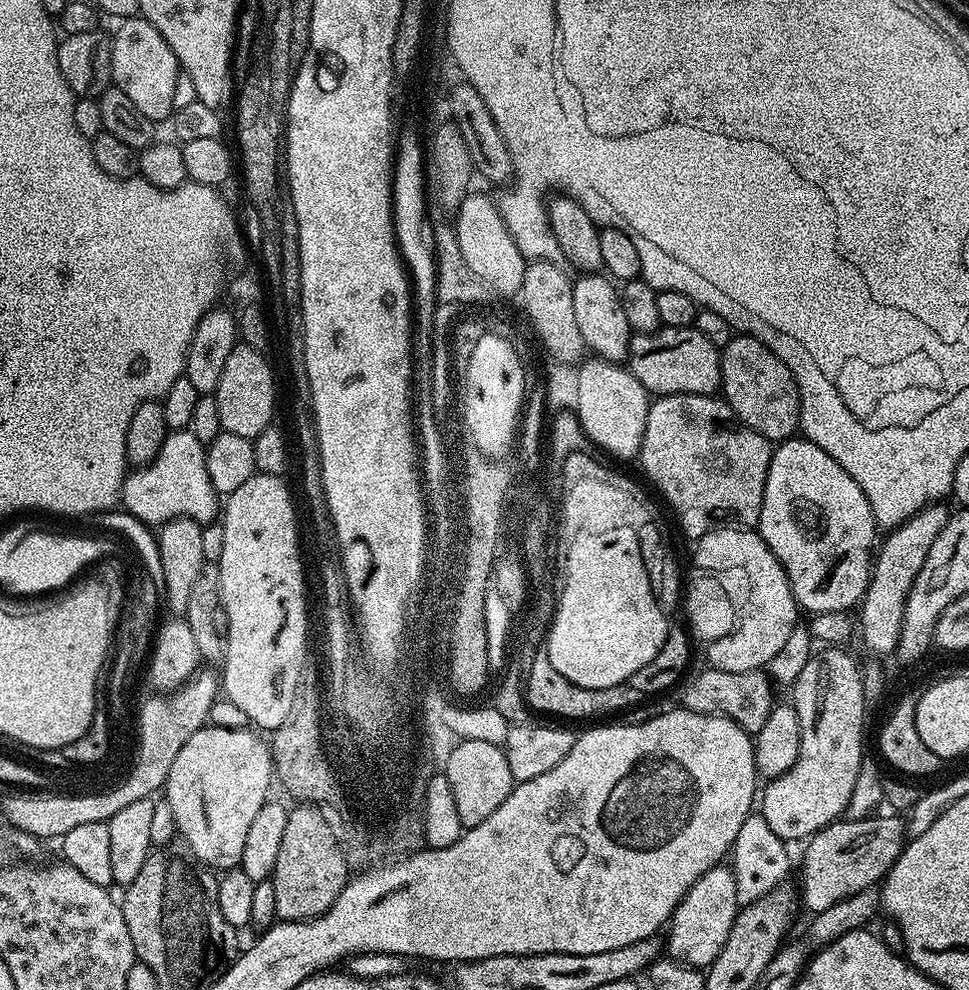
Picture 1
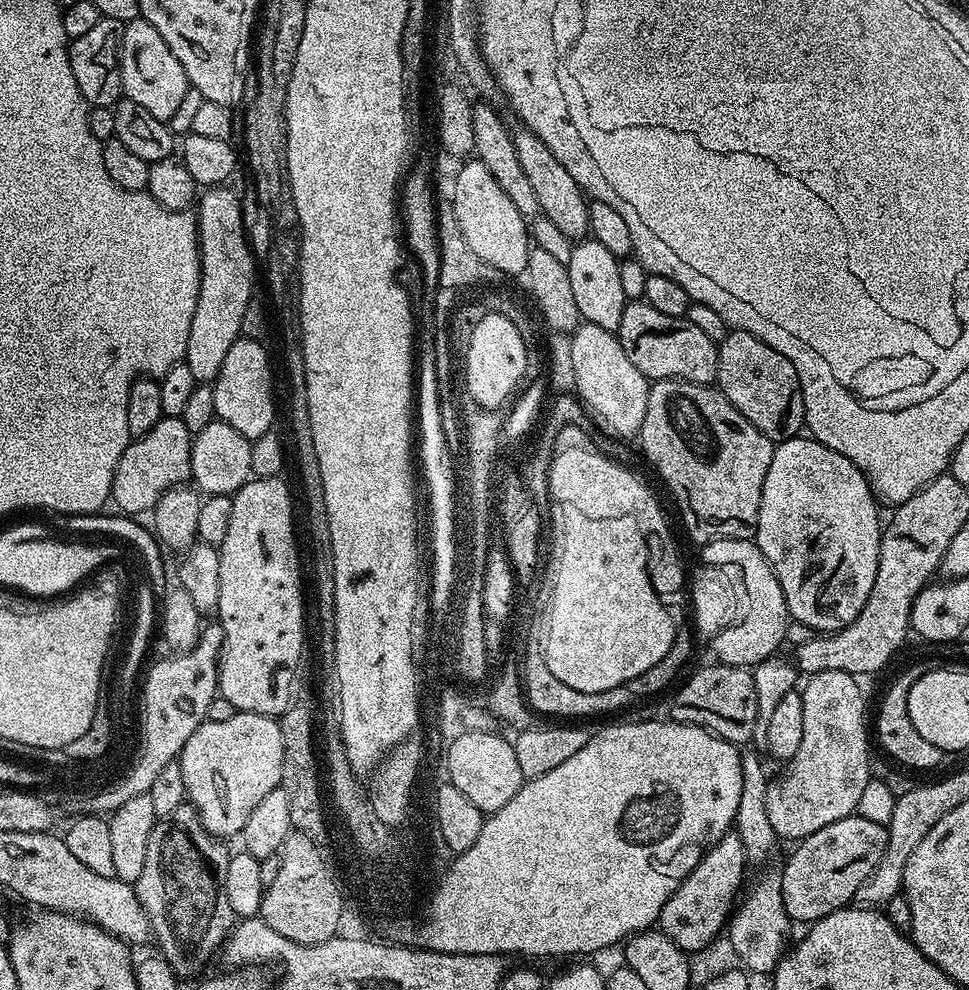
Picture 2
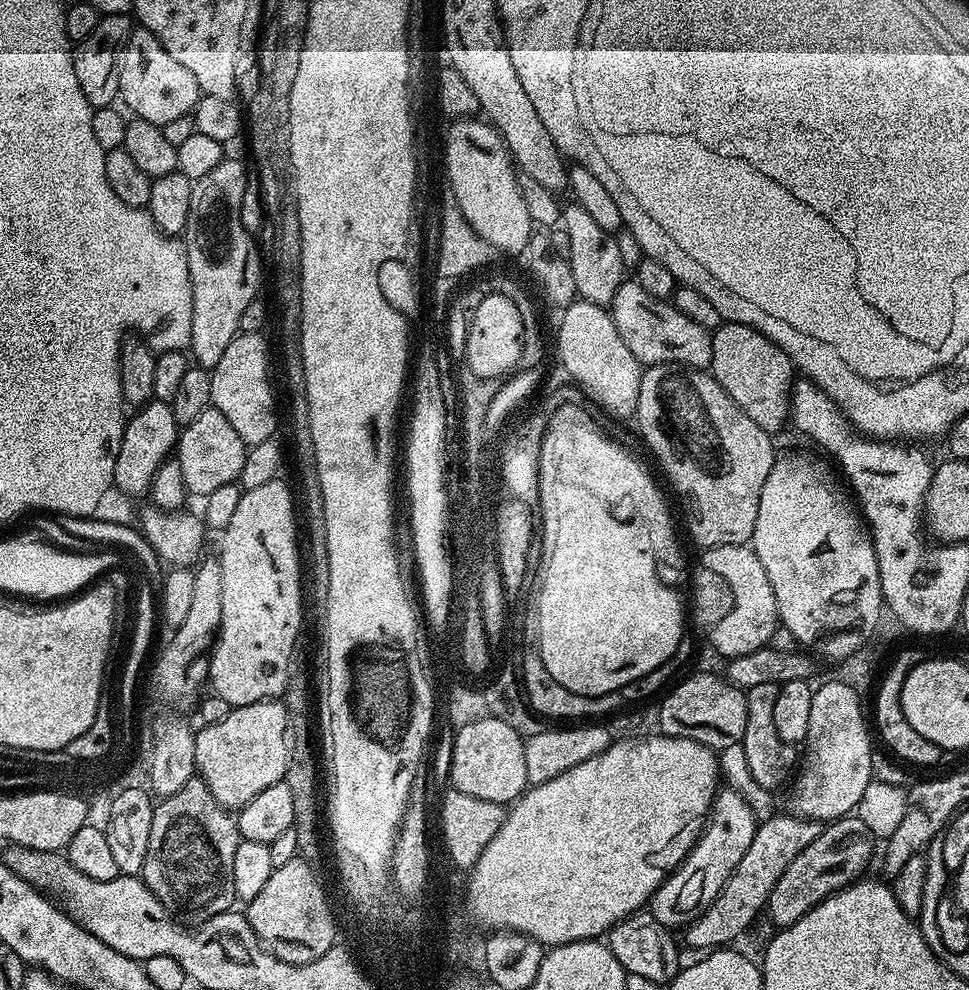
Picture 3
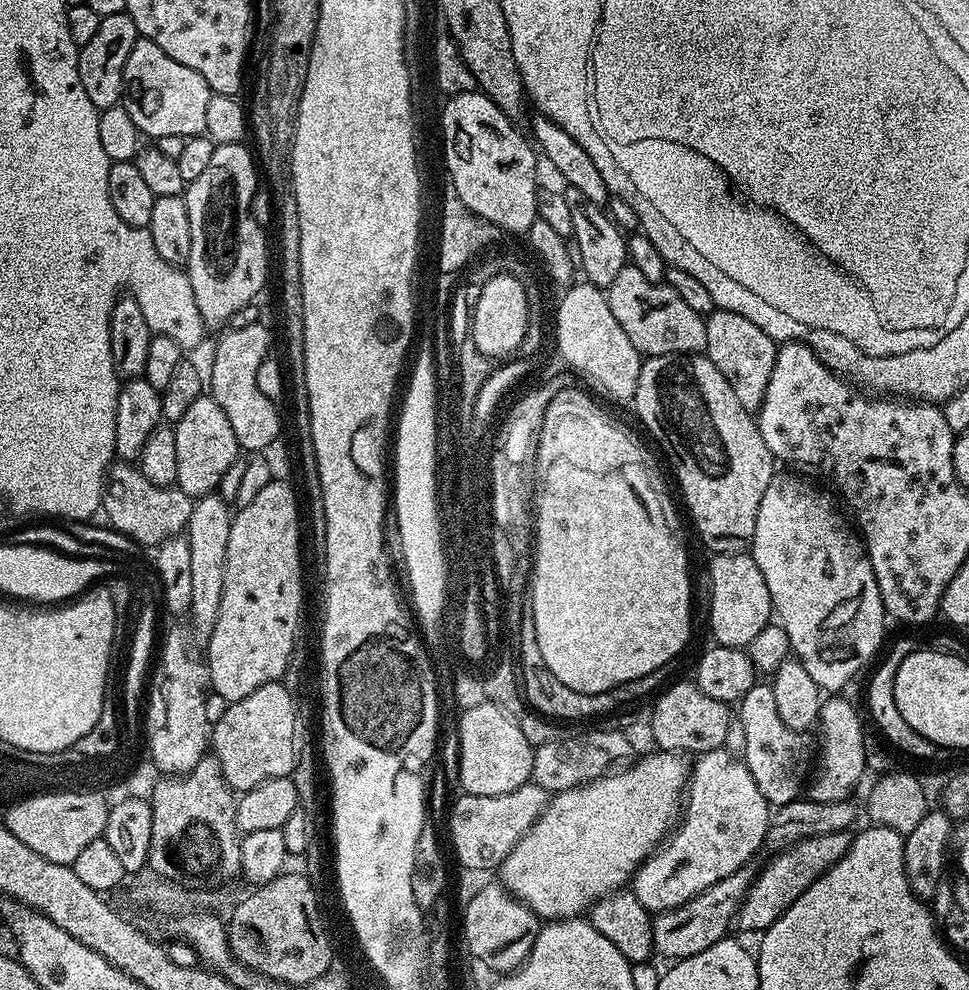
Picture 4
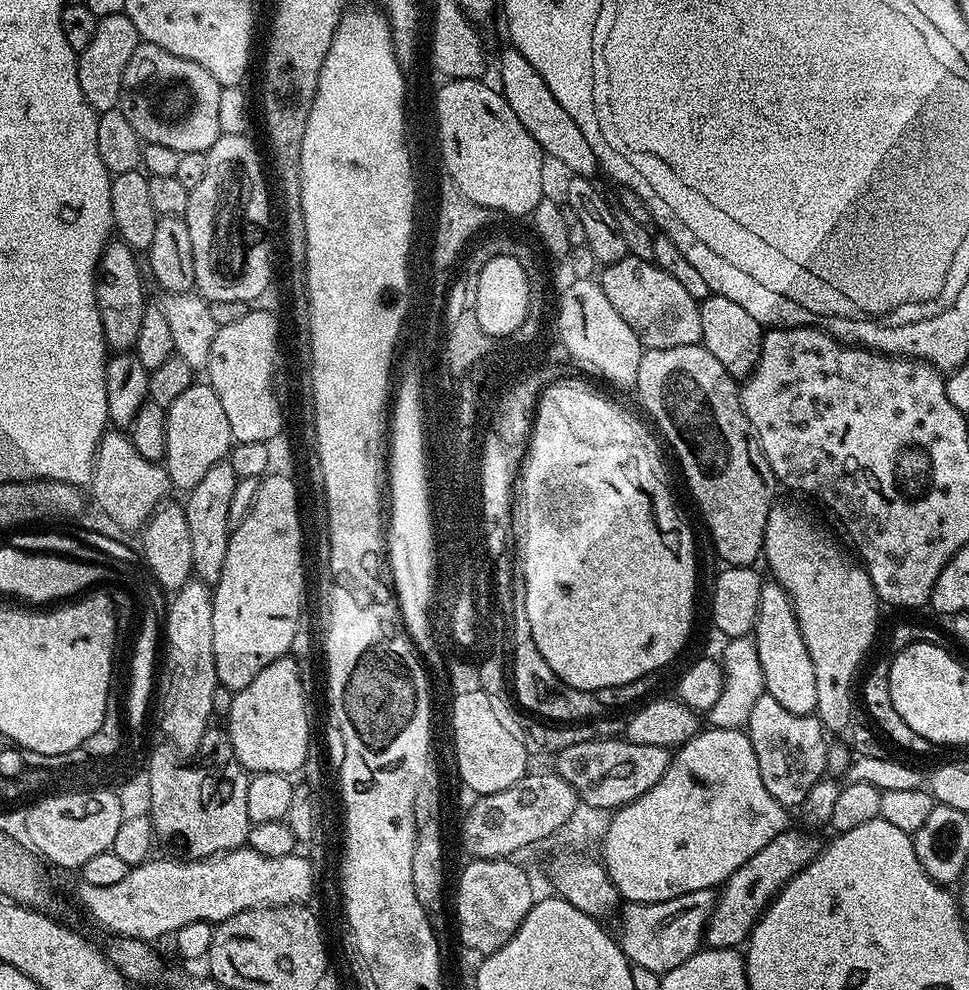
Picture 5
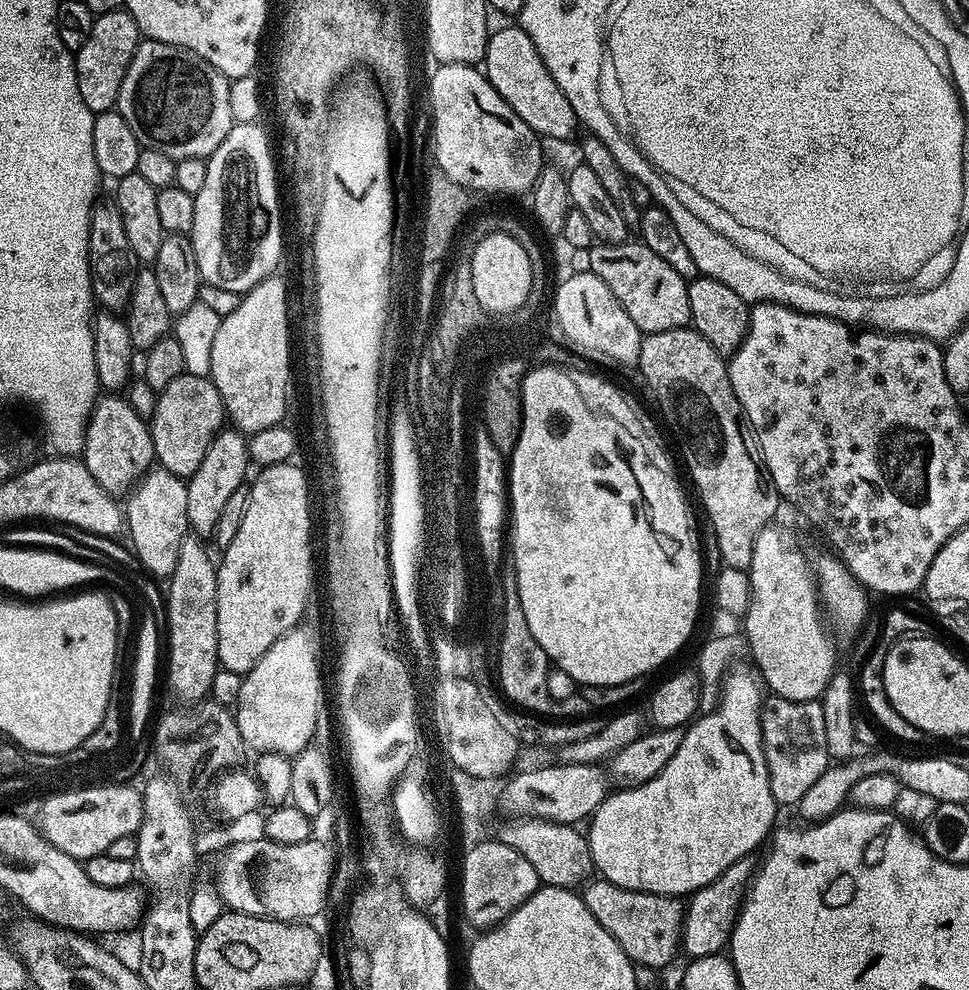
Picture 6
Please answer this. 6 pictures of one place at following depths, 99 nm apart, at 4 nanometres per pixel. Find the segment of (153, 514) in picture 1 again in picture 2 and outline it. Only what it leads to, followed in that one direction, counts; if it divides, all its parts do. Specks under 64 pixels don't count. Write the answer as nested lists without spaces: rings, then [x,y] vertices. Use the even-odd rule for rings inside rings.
[[[165,416],[156,423],[154,430],[135,437],[122,458],[118,458],[111,503],[116,503],[121,513],[132,518],[139,517],[139,512],[151,513],[166,490],[181,487],[191,477],[190,450],[193,435],[190,430],[186,430],[179,416]]]

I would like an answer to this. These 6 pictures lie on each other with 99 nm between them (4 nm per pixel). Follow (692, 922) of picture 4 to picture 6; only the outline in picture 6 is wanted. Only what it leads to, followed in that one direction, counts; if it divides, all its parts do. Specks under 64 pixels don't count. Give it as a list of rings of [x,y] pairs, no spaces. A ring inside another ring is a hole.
[[[603,878],[589,879],[583,885],[582,895],[586,910],[590,910],[590,914],[598,918],[598,926],[602,926],[602,930],[606,930],[606,934],[610,934],[618,946],[622,946],[633,965],[641,964],[661,970],[675,958],[676,952],[678,956],[686,907],[683,899],[626,890]]]

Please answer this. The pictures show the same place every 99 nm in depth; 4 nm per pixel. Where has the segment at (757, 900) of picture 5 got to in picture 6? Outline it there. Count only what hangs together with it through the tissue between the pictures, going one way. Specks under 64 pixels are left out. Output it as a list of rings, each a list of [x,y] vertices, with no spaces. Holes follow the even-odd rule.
[[[743,856],[734,866],[722,870],[714,882],[699,888],[687,897],[684,909],[684,925],[680,935],[680,946],[685,957],[697,960],[703,956],[723,953],[728,947],[728,940],[736,925],[736,916],[740,905],[744,903],[744,894],[752,883],[752,877],[758,867],[752,856]]]

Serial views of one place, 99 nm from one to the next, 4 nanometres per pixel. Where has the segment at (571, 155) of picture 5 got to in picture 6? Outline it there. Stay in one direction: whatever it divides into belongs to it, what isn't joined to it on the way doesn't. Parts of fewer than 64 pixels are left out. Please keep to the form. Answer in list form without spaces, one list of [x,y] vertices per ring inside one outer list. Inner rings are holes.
[[[519,26],[500,28],[488,37],[488,49],[482,61],[482,71],[487,76],[490,86],[498,90],[498,94],[534,130],[537,136],[552,140],[568,140],[578,129],[578,121],[570,102],[566,102],[566,94],[542,62],[538,50],[534,50],[534,42]]]

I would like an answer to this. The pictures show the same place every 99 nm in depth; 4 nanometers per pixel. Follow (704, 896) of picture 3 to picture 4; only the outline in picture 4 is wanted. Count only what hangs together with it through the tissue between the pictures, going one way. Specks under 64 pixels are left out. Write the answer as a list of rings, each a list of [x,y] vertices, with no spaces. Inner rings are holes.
[[[722,747],[712,752],[699,753],[695,760],[688,774],[682,815],[674,831],[651,856],[641,862],[630,881],[631,892],[649,914],[668,912],[682,906],[690,898],[702,894],[702,890],[714,886],[714,882],[722,882],[722,878],[745,867],[749,863],[748,859],[765,845],[764,839],[770,823],[770,805],[766,798],[762,798],[754,778],[750,778],[750,770],[744,765],[743,759]]]

